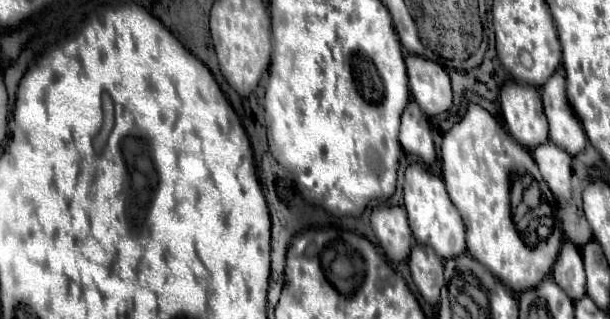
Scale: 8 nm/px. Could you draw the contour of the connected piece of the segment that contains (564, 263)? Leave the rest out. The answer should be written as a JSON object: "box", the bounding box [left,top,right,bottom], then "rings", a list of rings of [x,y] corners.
{"box":[553,243,585,301],"rings":[[[563,243],[553,267],[553,281],[569,295],[571,301],[579,301],[585,295],[585,269],[579,249]]]}

